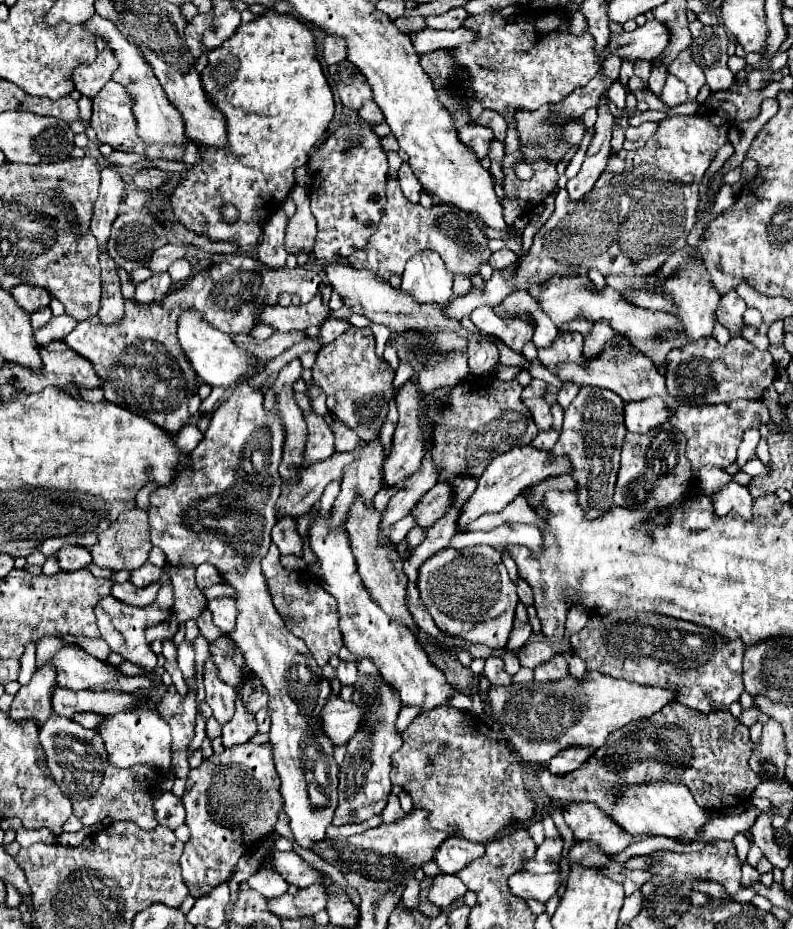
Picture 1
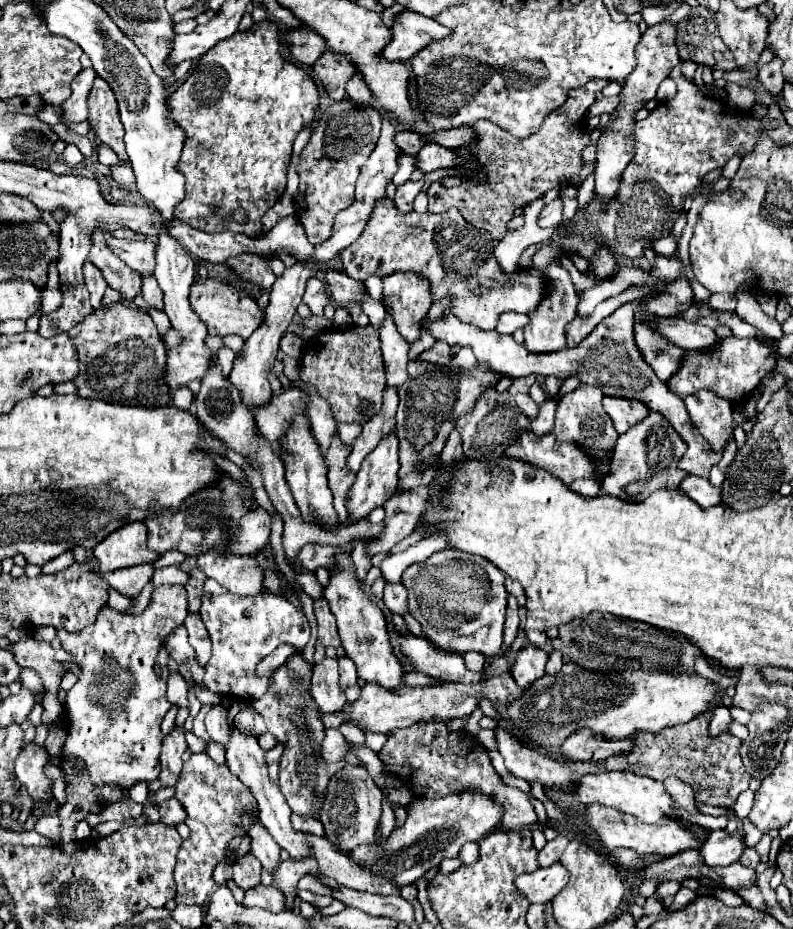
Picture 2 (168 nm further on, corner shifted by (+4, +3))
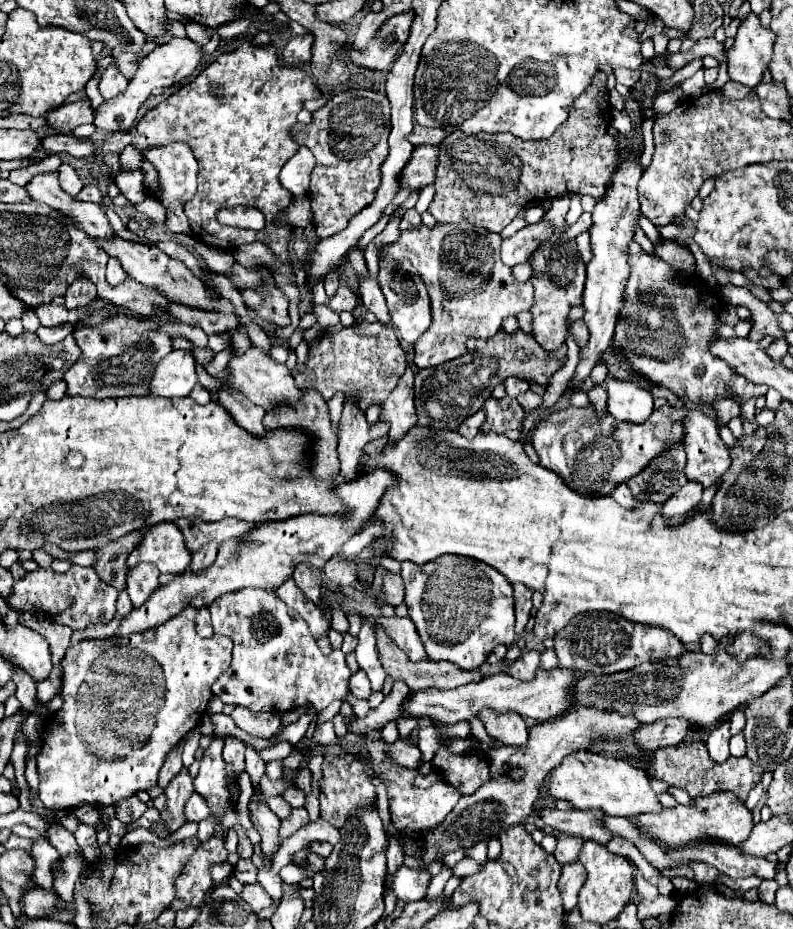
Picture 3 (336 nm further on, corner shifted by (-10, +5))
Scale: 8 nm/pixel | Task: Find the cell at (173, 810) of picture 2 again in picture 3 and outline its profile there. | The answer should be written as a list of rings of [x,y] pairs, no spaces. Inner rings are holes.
[[[196,792],[188,798],[188,802],[186,802],[186,806],[184,806],[186,822],[200,822],[200,820],[204,820],[204,818],[210,816],[208,812],[210,812],[210,810],[206,808],[206,802],[204,802]]]

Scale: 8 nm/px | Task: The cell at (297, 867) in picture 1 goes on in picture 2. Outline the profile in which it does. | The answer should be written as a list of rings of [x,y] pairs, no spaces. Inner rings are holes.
[[[260,820],[252,822],[252,826],[248,828],[248,836],[252,842],[250,852],[254,854],[256,860],[260,860],[264,870],[272,872],[280,864],[280,846],[272,842],[272,836],[268,834],[268,830],[264,830],[264,824]]]

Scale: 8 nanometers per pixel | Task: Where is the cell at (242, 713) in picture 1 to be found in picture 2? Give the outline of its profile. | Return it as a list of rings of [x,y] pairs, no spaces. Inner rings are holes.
[[[232,728],[230,742],[228,742],[228,748],[226,748],[226,760],[228,760],[228,768],[232,770],[232,774],[236,774],[244,782],[244,786],[248,786],[252,790],[252,796],[258,802],[258,818],[268,828],[268,832],[274,836],[274,840],[280,844],[280,848],[284,848],[290,854],[290,858],[312,856],[326,876],[338,880],[340,884],[344,884],[348,888],[354,888],[354,890],[378,892],[378,894],[400,894],[398,886],[392,886],[392,882],[388,882],[384,876],[374,874],[372,868],[352,862],[348,856],[338,852],[326,838],[304,834],[304,832],[296,832],[292,828],[292,824],[290,824],[292,810],[286,804],[284,796],[280,794],[276,782],[270,782],[270,778],[268,778],[268,764],[266,764],[266,758],[264,758],[264,750],[258,746],[256,738],[244,736],[236,728]]]

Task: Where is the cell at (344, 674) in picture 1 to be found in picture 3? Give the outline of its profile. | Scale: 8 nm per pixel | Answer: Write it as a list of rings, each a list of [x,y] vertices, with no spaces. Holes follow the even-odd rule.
[[[358,670],[356,674],[352,674],[352,678],[350,678],[350,692],[356,698],[368,698],[370,696],[372,688],[370,688],[370,680],[368,680],[364,670]]]

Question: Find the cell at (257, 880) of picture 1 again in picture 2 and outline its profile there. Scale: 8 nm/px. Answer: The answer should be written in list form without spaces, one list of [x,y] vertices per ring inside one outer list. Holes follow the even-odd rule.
[[[246,854],[242,858],[238,858],[234,864],[232,864],[232,880],[242,888],[242,890],[250,890],[252,886],[260,884],[260,872],[262,872],[262,866],[260,862],[252,856],[252,854]]]

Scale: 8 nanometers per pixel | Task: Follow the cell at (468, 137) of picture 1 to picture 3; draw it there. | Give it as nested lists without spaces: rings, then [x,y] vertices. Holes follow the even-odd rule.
[[[416,146],[410,164],[406,164],[406,172],[402,172],[402,188],[424,188],[434,182],[434,174],[438,168],[438,146]]]

